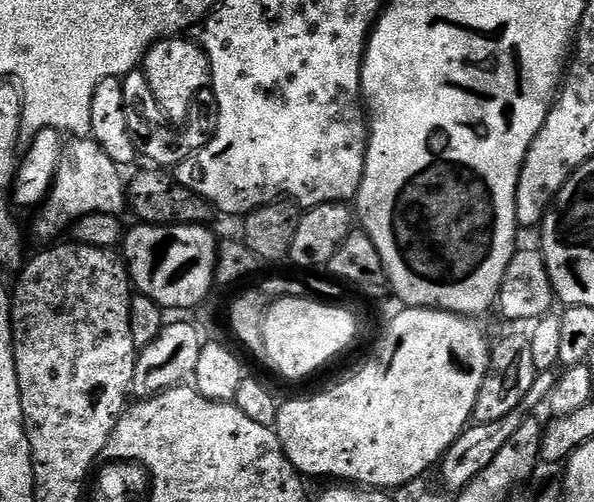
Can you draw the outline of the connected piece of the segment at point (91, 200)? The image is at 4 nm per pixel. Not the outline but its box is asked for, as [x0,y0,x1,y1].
[34,138,128,236]

